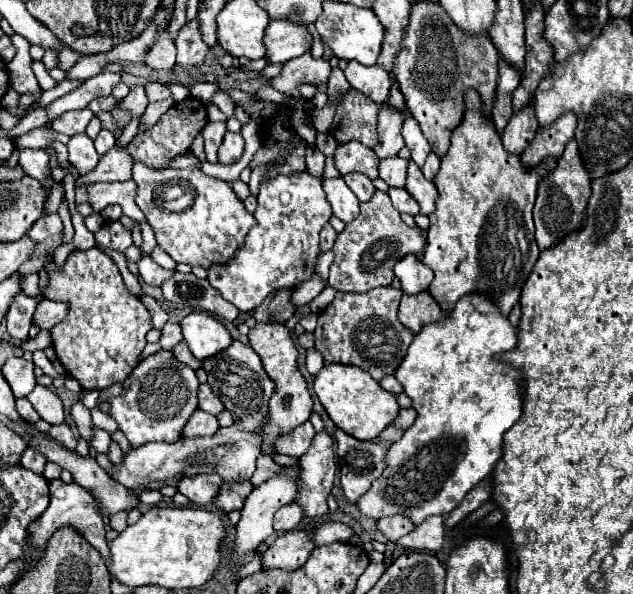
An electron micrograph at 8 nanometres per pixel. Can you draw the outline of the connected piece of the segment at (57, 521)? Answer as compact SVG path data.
M53 479L51 481L51 503L47 511L29 525L29 531L33 535L35 545L45 547L51 535L63 525L75 527L101 553L103 559L109 555L107 541L105 541L105 523L103 523L103 517L99 517L99 505L95 505L95 497L91 497L91 493L87 493L87 489L83 489L81 485L75 485L75 481L63 483L61 479Z

